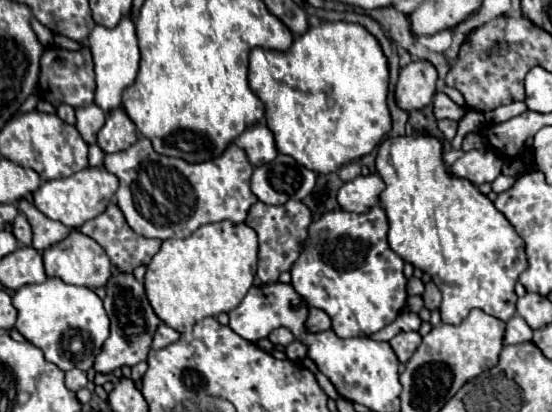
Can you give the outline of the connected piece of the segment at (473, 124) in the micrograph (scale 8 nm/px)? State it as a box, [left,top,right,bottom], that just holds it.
[451,110,485,150]

